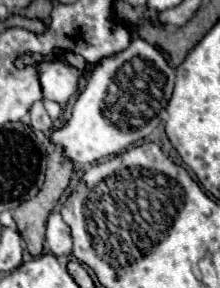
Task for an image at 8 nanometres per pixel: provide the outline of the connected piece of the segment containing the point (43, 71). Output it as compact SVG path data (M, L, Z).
M62 60L52 64L40 64L40 82L44 88L44 98L58 102L62 108L66 102L78 92L78 82L82 78L82 70Z

